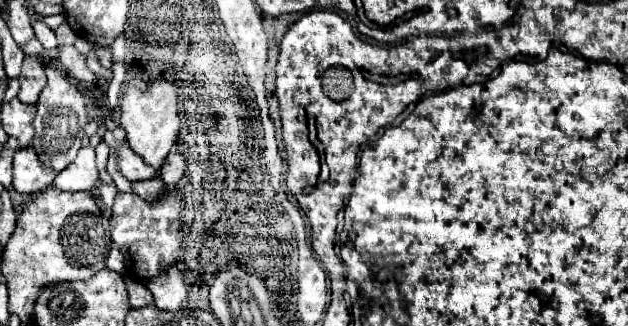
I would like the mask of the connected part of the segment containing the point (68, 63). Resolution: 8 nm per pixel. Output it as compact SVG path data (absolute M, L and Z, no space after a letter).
M61 46L59 48L59 62L61 66L81 82L95 82L95 74L87 68L85 56L77 52L75 46Z

